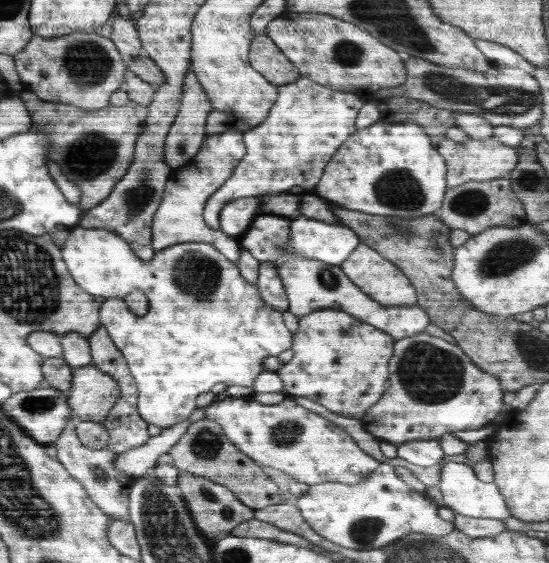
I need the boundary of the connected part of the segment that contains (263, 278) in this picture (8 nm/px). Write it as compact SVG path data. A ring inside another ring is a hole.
M271 261L260 263L256 286L265 303L281 313L288 310L288 297L274 263Z

